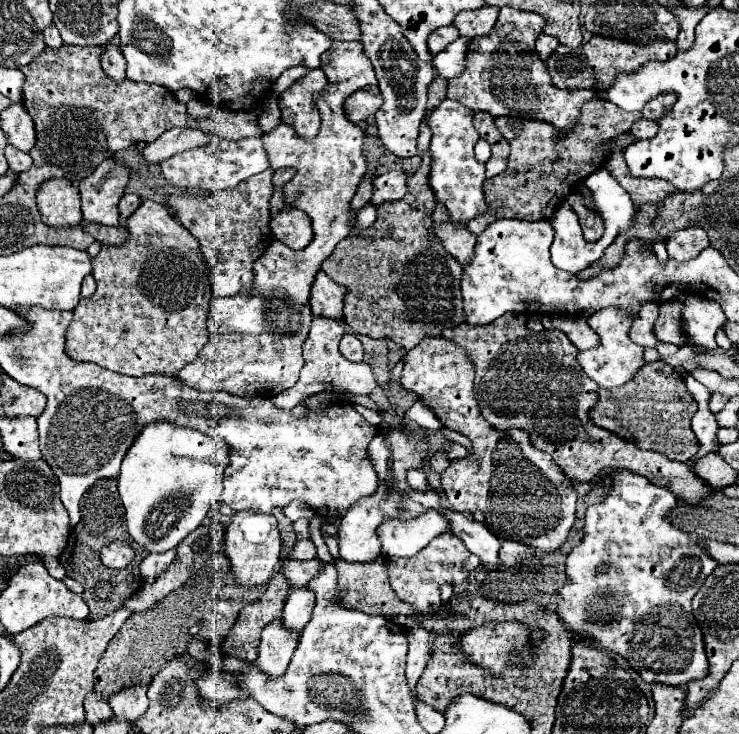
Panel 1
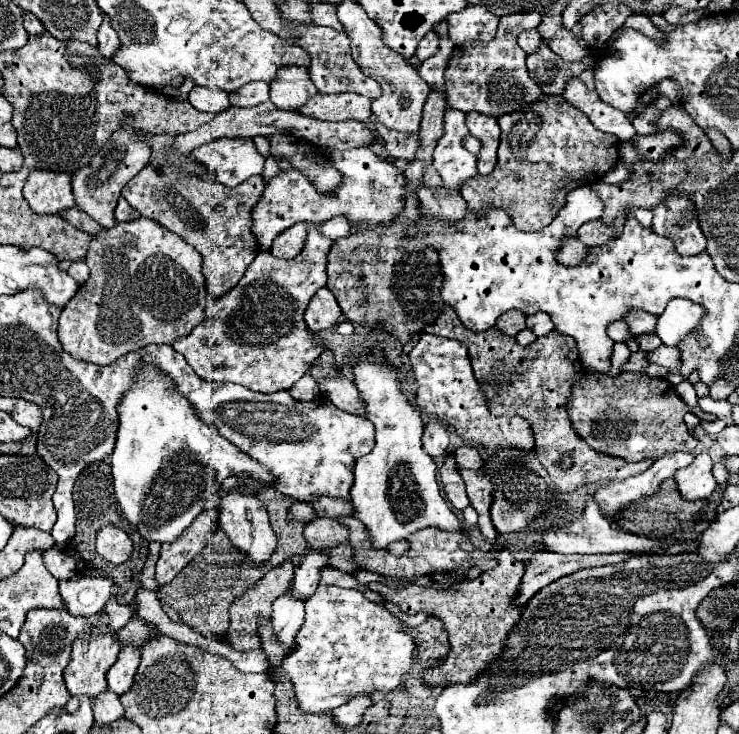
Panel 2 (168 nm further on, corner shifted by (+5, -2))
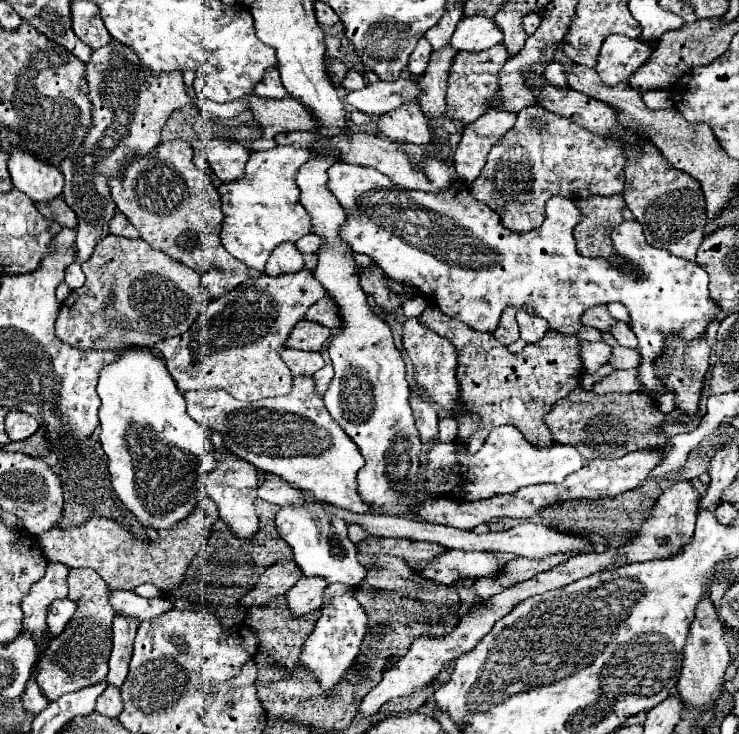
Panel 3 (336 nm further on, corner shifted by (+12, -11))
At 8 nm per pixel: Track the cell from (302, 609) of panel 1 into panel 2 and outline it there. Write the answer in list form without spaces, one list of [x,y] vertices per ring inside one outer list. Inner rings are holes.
[[[307,551],[305,561],[295,569],[295,579],[291,585],[291,591],[295,599],[309,599],[315,595],[315,589],[319,585],[319,569],[325,567],[325,557],[323,551]]]

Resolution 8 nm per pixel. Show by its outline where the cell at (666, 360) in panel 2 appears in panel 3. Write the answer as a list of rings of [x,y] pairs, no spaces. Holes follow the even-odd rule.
[[[616,344],[616,346],[612,348],[612,356],[610,356],[608,364],[614,366],[614,368],[638,368],[640,356],[638,356],[636,350],[624,348],[624,346],[618,346],[618,344]]]

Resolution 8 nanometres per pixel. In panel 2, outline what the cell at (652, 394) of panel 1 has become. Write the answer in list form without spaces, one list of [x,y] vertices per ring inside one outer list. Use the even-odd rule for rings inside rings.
[[[623,371],[619,377],[583,373],[581,381],[573,385],[567,411],[577,435],[583,437],[589,447],[627,461],[659,459],[675,451],[693,451],[699,445],[683,421],[689,407],[675,393],[675,387],[671,387],[667,379],[651,377],[643,371]]]

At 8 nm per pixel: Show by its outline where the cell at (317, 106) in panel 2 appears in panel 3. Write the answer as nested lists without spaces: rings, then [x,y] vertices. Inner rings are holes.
[[[256,94],[248,96],[248,108],[252,118],[260,128],[264,128],[266,138],[272,138],[282,132],[296,132],[296,130],[314,130],[316,122],[306,106],[298,104],[294,98],[286,96],[280,100],[260,98]]]

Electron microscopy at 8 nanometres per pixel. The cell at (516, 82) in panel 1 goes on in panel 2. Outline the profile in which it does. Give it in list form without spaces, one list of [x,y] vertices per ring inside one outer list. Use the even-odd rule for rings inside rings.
[[[537,13],[503,15],[499,19],[499,29],[493,41],[489,43],[469,41],[465,45],[455,47],[455,53],[451,53],[451,59],[445,71],[447,105],[463,113],[477,111],[483,115],[501,117],[505,113],[519,111],[533,103],[539,103],[539,99],[543,99],[545,95],[541,87],[529,77],[527,65],[525,65],[527,53],[517,43],[517,37],[521,31],[533,29],[539,23],[541,23],[541,15]]]

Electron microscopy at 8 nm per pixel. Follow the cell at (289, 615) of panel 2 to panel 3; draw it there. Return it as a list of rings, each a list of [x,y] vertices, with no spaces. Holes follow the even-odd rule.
[[[300,578],[300,582],[296,582],[286,594],[292,614],[302,616],[310,610],[318,610],[324,598],[324,588],[328,588],[324,578]]]

